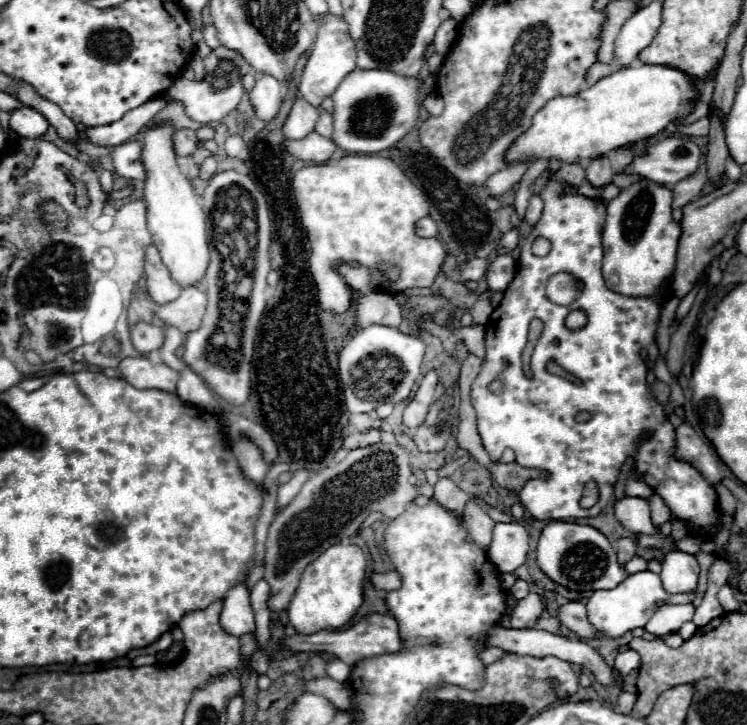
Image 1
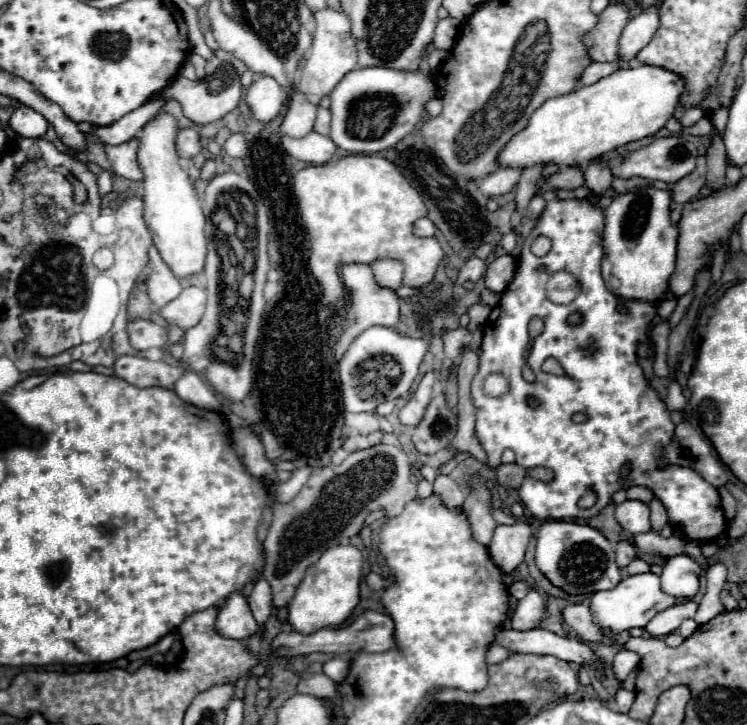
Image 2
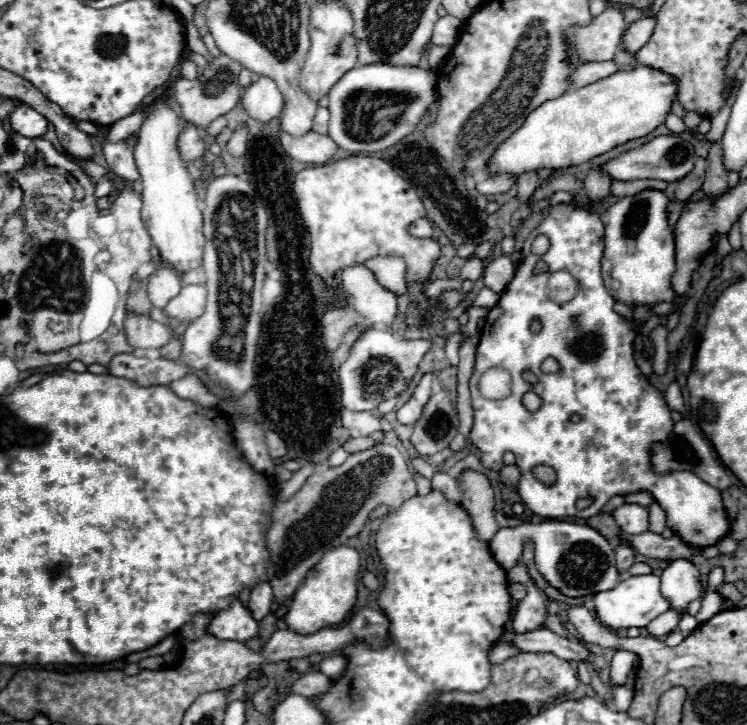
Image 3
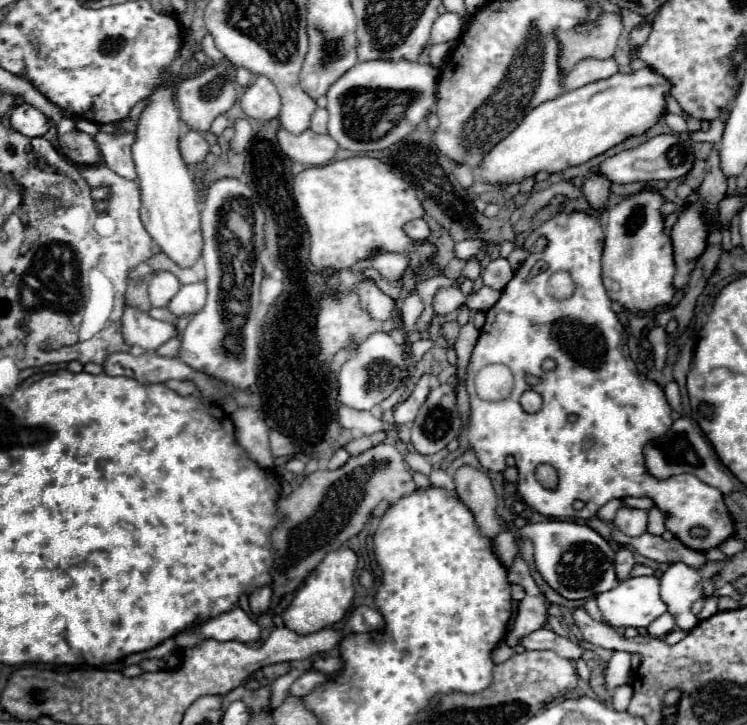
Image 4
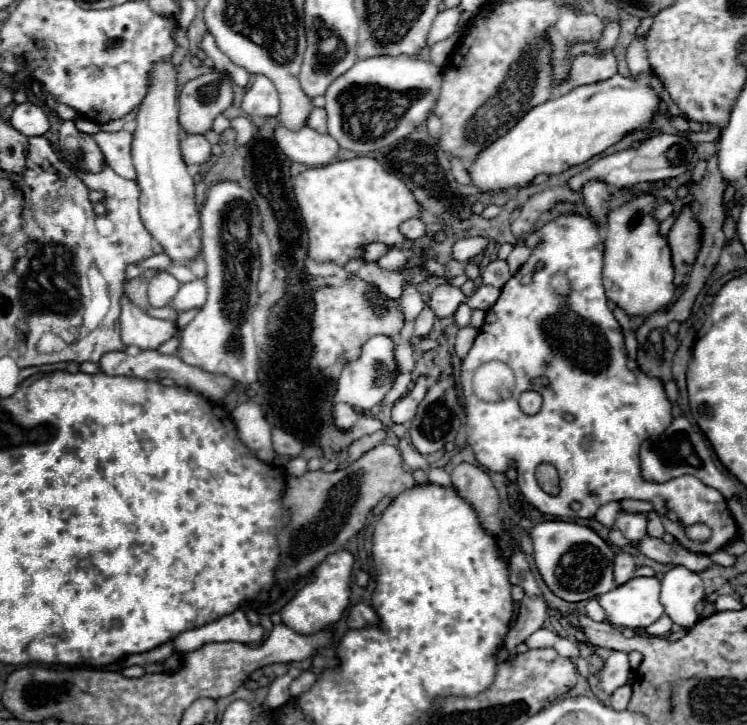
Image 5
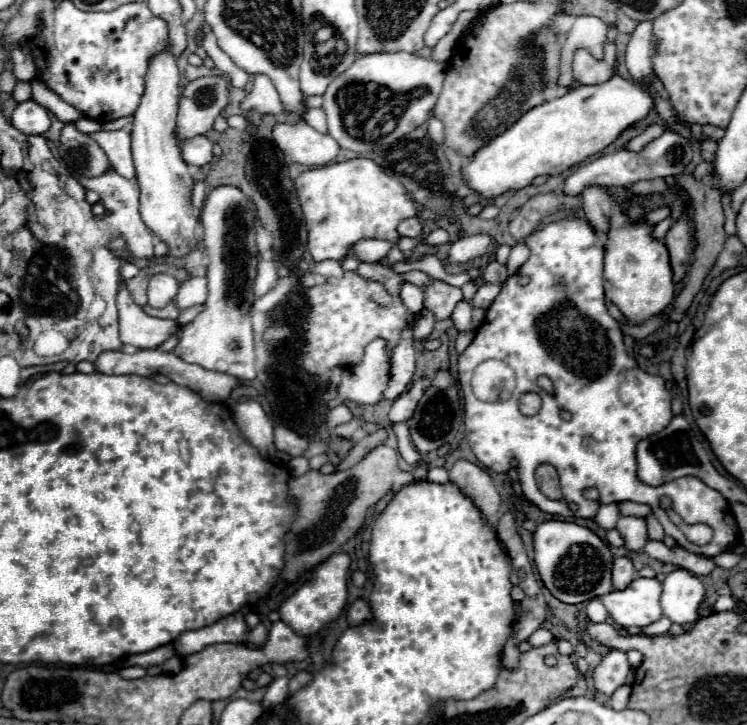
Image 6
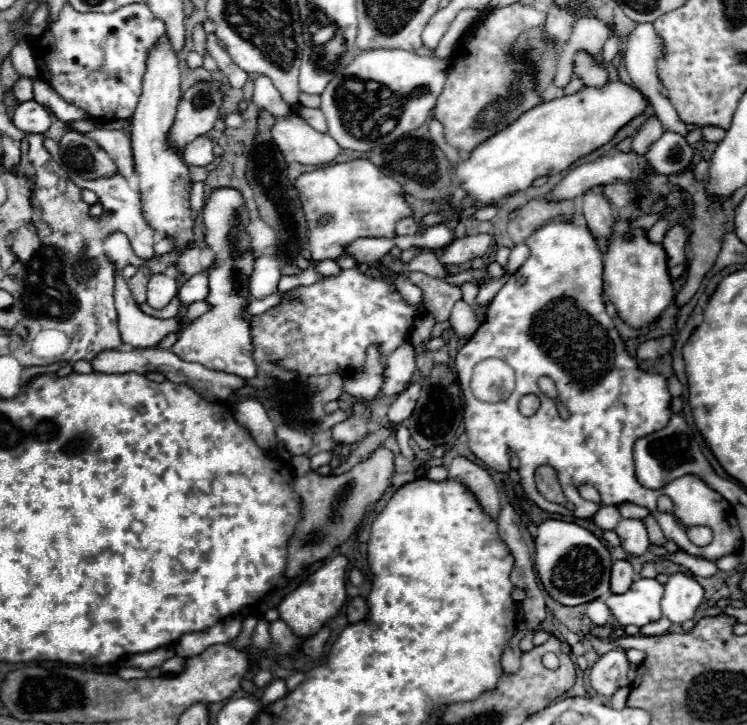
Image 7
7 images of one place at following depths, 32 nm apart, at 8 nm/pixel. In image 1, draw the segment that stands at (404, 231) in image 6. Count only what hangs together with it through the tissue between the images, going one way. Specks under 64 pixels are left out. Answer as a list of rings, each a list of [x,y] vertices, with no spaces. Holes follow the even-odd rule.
[[[426,216],[426,218],[418,220],[416,234],[422,236],[422,238],[434,238],[434,236],[438,236],[438,226],[436,226],[436,222],[430,216]]]

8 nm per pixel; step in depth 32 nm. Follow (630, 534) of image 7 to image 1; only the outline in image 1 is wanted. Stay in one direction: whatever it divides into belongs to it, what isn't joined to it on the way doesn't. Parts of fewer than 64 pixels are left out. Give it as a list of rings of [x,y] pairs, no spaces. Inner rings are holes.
[[[622,498],[616,502],[616,518],[622,522],[622,526],[626,530],[630,530],[632,534],[648,534],[648,536],[660,536],[662,540],[670,541],[671,536],[664,536],[660,530],[656,530],[656,526],[650,520],[650,508],[648,508],[648,500],[644,498]]]

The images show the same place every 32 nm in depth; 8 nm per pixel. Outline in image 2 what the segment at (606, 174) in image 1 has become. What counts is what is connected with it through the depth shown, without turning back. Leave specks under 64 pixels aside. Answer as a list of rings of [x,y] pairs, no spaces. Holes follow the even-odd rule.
[[[606,160],[602,162],[592,162],[588,168],[586,168],[586,186],[594,192],[594,194],[604,194],[610,184],[612,184],[612,170],[610,170],[610,164]]]

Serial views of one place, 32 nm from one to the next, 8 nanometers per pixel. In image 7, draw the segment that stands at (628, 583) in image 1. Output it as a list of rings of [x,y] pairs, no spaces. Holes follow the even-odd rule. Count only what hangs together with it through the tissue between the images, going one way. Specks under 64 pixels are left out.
[[[638,578],[632,582],[628,592],[624,594],[610,594],[610,598],[604,602],[616,622],[620,626],[646,626],[654,620],[662,618],[660,612],[660,598],[662,598],[662,584],[658,580],[650,578]]]

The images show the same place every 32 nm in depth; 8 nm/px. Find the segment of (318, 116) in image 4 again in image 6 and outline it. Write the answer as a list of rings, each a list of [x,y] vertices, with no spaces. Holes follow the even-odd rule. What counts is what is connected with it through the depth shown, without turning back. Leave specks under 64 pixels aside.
[[[310,108],[304,116],[304,122],[308,126],[312,126],[318,132],[326,132],[326,118],[324,118],[324,110],[322,108]]]

